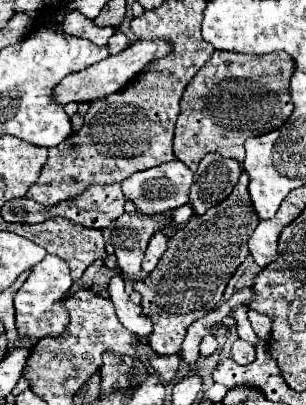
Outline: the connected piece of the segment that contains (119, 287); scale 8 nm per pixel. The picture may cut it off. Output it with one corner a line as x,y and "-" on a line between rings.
119,273
111,277
107,291
109,291
109,297
111,297
113,305
115,305
115,311
117,311
119,321
121,321
127,329
131,329
131,333
135,333
139,339
145,339
145,337
151,333
151,327
153,327
153,325
151,325
151,321
143,315
141,305
131,303
129,295
125,293
125,281
123,281
123,277
121,277

